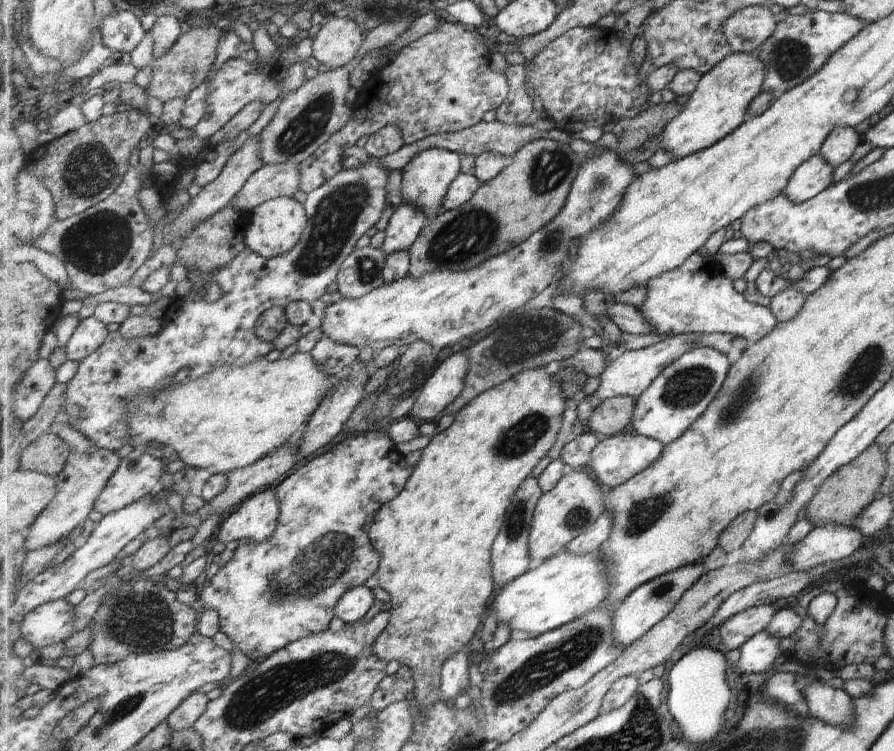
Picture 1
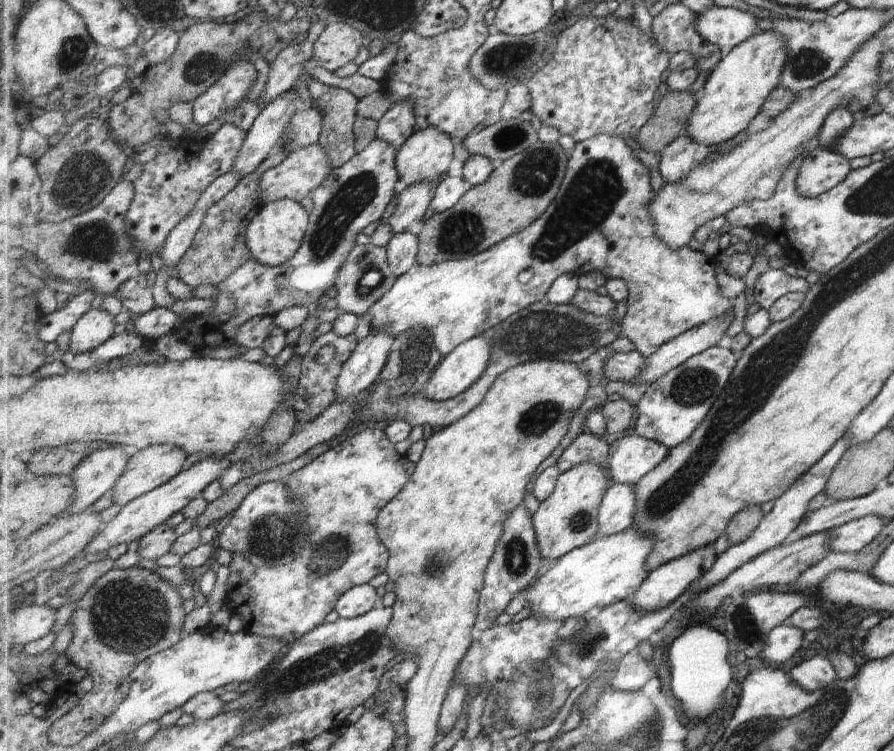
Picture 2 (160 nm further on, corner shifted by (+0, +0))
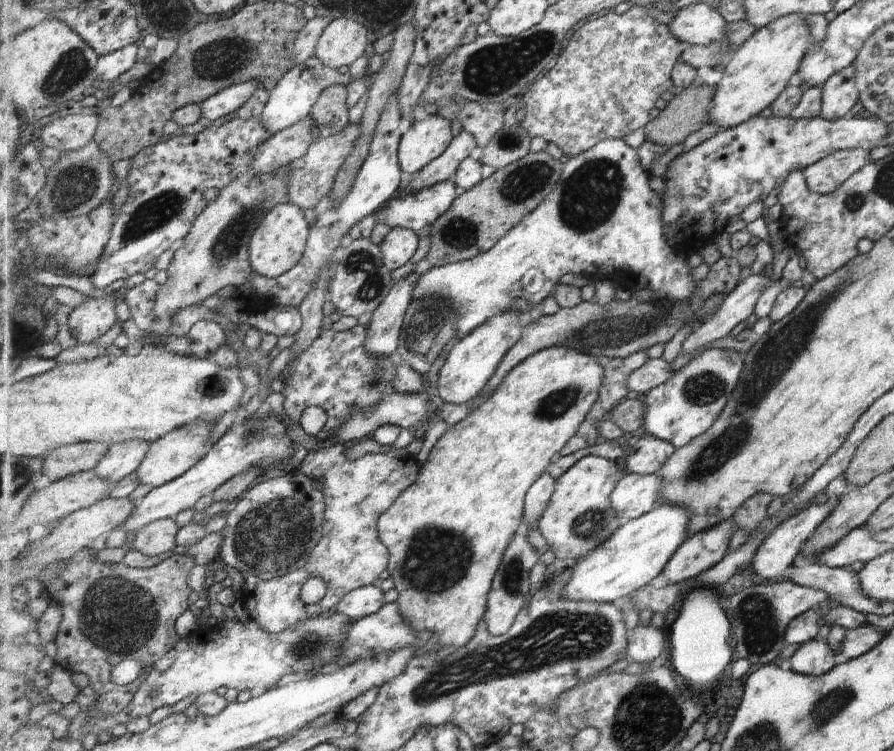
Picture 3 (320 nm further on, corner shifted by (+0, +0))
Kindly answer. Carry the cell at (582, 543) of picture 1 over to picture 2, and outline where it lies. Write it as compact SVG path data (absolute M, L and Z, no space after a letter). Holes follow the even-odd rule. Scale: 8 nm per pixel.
M615 482L608 488L604 500L600 506L600 534L599 537L608 537L634 526L635 513L637 510L637 487L634 484L623 484Z

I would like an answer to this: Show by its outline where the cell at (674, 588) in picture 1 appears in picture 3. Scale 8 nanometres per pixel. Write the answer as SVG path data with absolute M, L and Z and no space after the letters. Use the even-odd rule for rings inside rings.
M731 518L720 525L715 525L712 529L702 530L687 538L662 572L667 578L667 585L677 584L677 582L699 576L719 564L729 553L729 542L731 542L731 536L736 529L736 523Z

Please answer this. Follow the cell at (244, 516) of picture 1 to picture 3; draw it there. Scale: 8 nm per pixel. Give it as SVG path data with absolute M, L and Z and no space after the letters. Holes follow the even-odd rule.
M300 470L286 475L265 479L247 489L226 512L227 523L221 530L223 542L219 556L229 568L243 573L254 574L263 581L285 576L290 570L303 568L321 538L324 537L326 502L324 491L315 481Z

